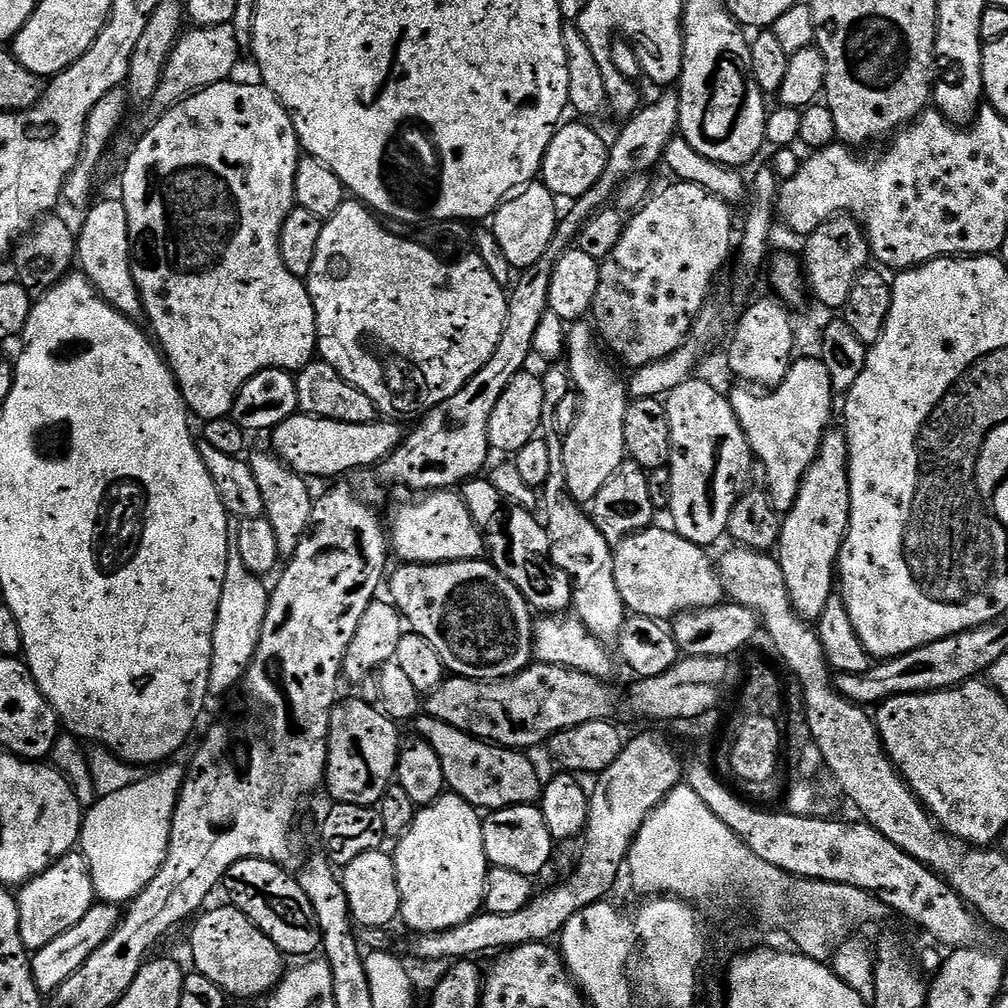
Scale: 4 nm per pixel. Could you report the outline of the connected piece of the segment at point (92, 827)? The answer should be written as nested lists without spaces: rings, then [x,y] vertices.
[[[176,762],[165,763],[157,770],[151,771],[154,773],[150,776],[141,775],[140,780],[134,782],[134,786],[126,786],[126,790],[117,790],[114,794],[99,797],[95,801],[97,804],[89,812],[87,809],[83,813],[78,848],[88,860],[97,901],[117,906],[127,905],[135,900],[136,895],[158,874],[168,853],[174,810],[180,797],[180,785],[186,775],[183,767],[179,768],[172,763]]]

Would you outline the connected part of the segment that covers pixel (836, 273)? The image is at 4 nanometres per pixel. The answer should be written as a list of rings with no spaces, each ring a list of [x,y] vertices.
[[[847,214],[827,220],[806,237],[802,267],[807,287],[816,295],[815,303],[833,310],[843,309],[854,282],[870,264],[868,237],[860,223]]]

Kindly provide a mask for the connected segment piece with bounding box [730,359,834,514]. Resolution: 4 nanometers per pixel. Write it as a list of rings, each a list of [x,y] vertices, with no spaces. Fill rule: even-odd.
[[[821,359],[798,360],[789,367],[786,378],[765,396],[755,396],[744,386],[730,392],[732,409],[746,434],[753,457],[764,463],[764,480],[768,501],[774,510],[787,514],[798,498],[802,478],[816,460],[820,443],[832,420],[830,373]]]

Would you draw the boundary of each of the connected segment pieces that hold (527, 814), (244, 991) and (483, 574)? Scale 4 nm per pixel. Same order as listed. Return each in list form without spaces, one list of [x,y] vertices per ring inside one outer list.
[[[532,804],[510,805],[485,815],[483,821],[482,842],[489,865],[494,868],[518,870],[518,874],[533,878],[539,877],[538,874],[547,866],[554,847],[552,835],[546,826],[546,818],[542,818],[539,807]]]
[[[212,908],[201,911],[195,917],[192,928],[192,965],[214,986],[218,986],[230,998],[241,996],[244,1000],[252,1000],[255,996],[267,997],[272,989],[280,983],[285,971],[285,953],[280,951],[246,914],[237,908]]]
[[[487,558],[446,562],[445,564],[406,564],[401,563],[396,573],[391,573],[386,588],[392,591],[391,603],[400,609],[400,615],[407,627],[416,632],[442,658],[445,669],[453,677],[472,680],[498,681],[517,676],[534,660],[534,609]]]

